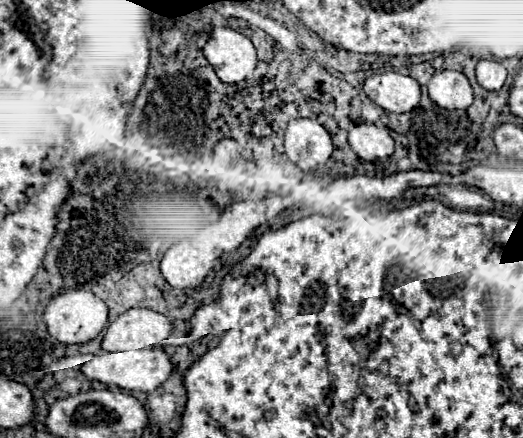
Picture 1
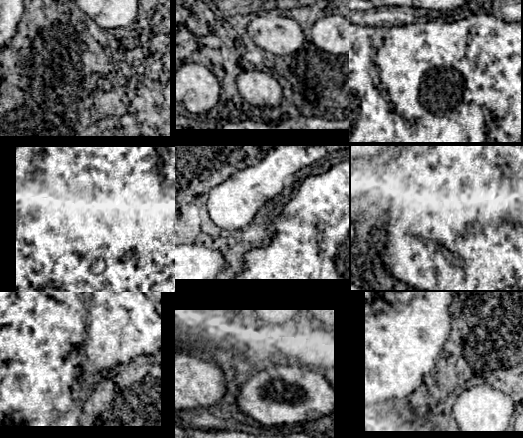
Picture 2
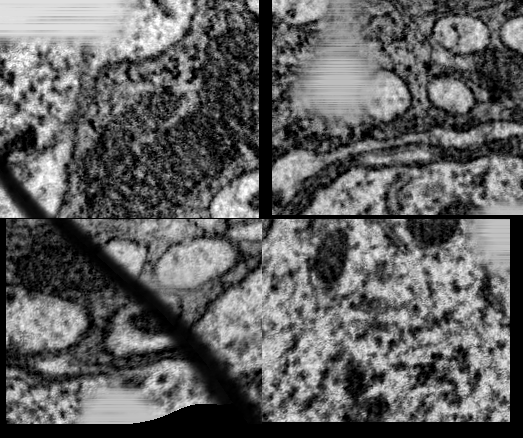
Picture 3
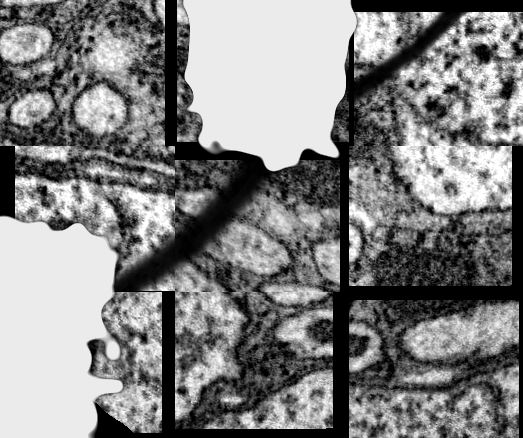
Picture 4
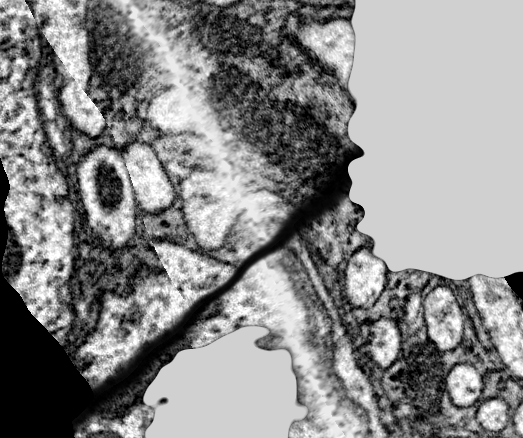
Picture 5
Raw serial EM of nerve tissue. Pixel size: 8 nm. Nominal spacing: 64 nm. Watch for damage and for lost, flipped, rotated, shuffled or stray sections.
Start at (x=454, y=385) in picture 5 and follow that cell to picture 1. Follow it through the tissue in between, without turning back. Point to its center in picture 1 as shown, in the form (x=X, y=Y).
(x=451, y=90)

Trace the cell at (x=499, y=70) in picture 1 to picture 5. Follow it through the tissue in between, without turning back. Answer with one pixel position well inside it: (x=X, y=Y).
(x=493, y=416)

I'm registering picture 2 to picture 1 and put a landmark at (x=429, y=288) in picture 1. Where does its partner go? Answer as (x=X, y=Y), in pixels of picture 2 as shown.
(x=425, y=98)

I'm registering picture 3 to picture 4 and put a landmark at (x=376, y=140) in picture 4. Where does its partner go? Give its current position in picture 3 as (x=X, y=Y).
(x=80, y=168)

